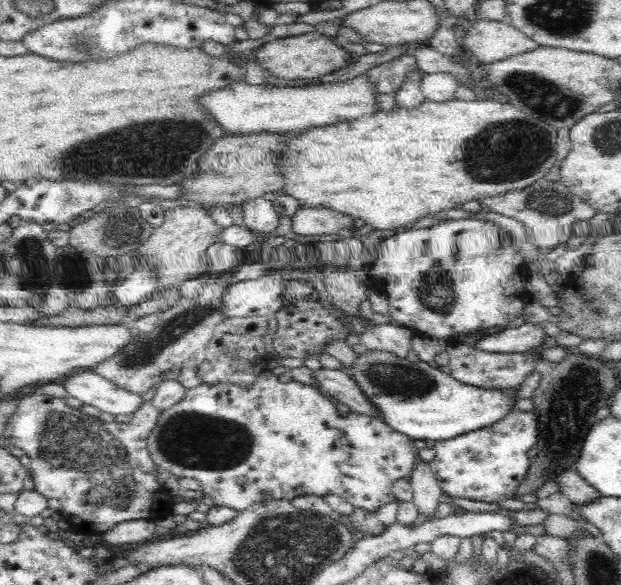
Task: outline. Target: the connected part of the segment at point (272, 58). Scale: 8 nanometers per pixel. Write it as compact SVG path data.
M314 31L294 37L276 39L274 42L263 44L256 52L256 61L260 68L274 78L282 80L308 80L344 68L354 54L336 46L335 38L323 36Z

